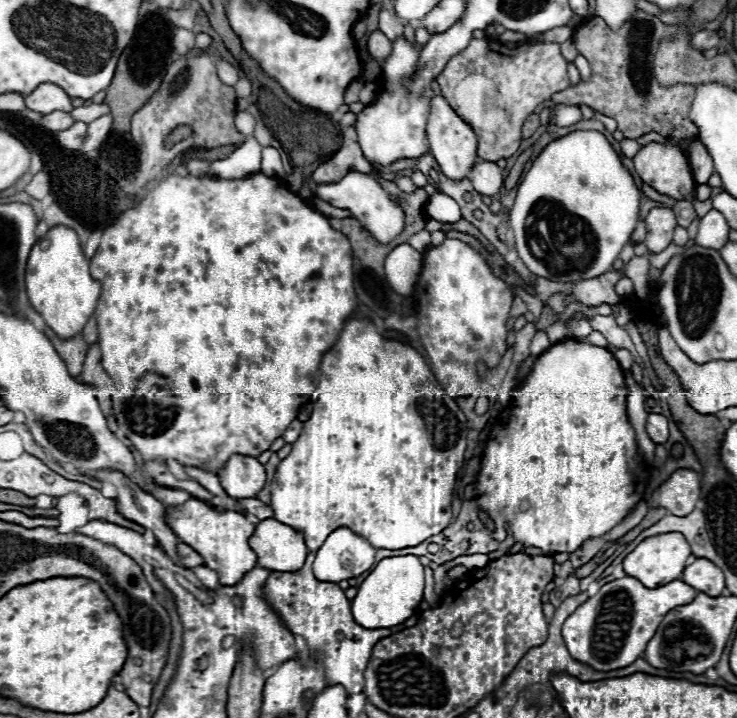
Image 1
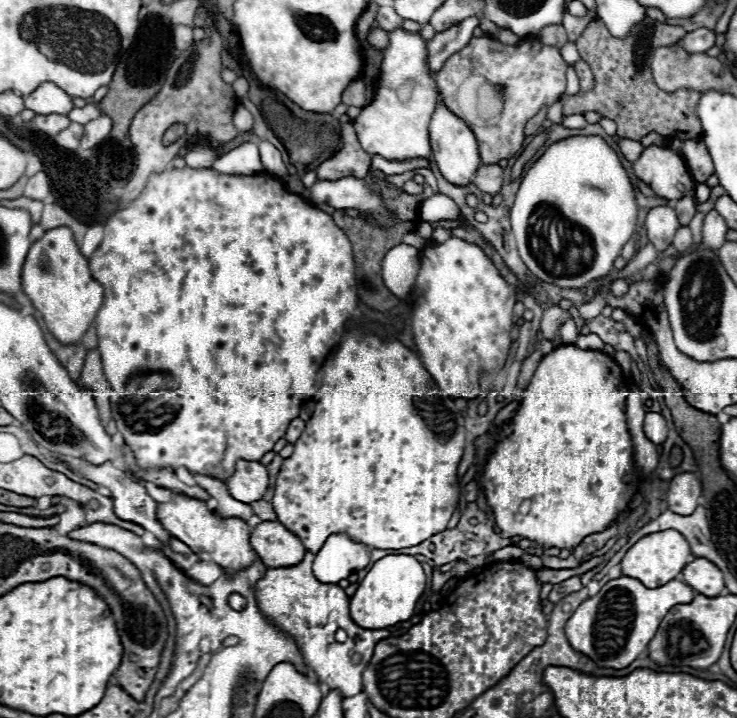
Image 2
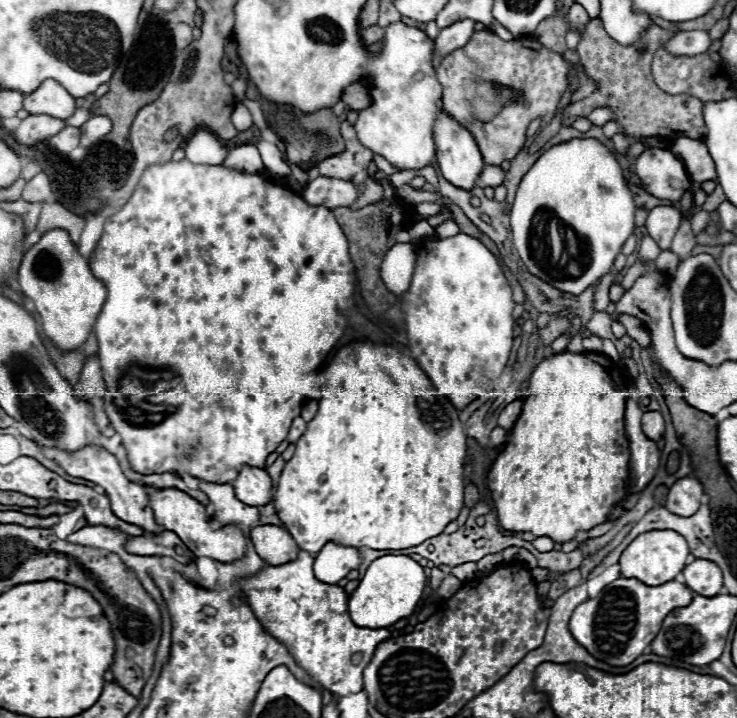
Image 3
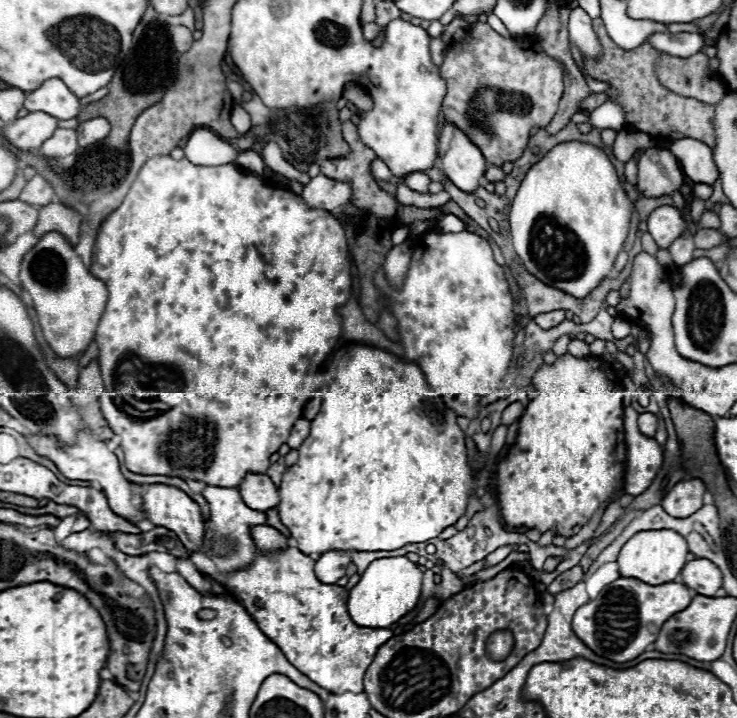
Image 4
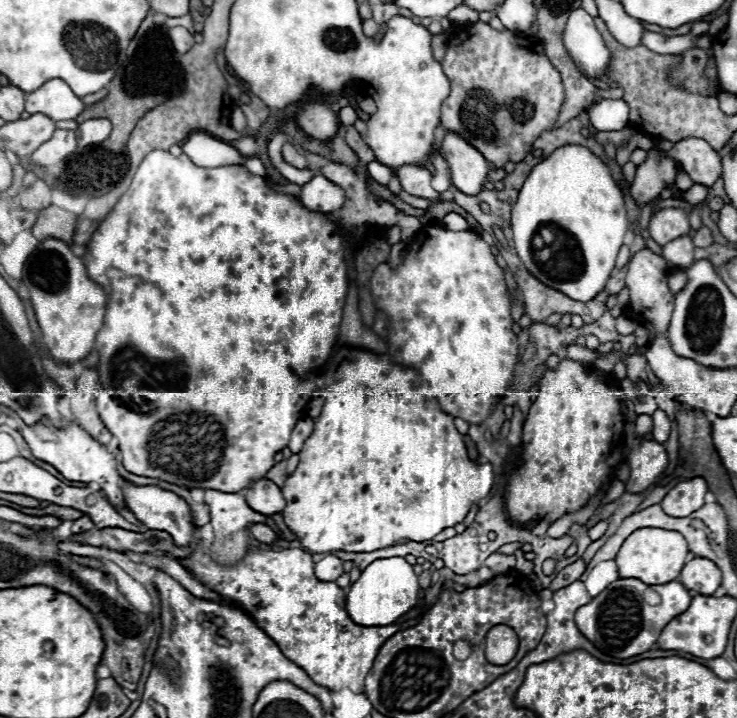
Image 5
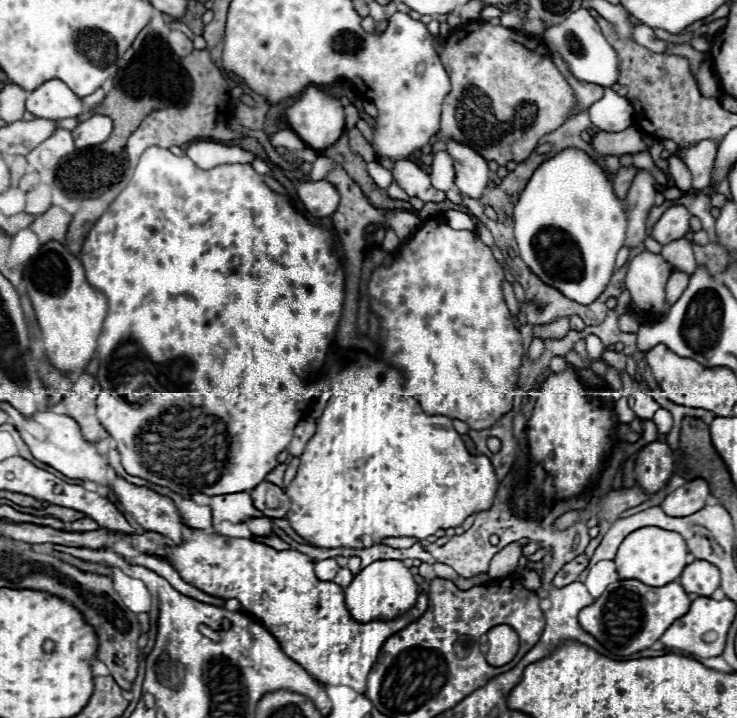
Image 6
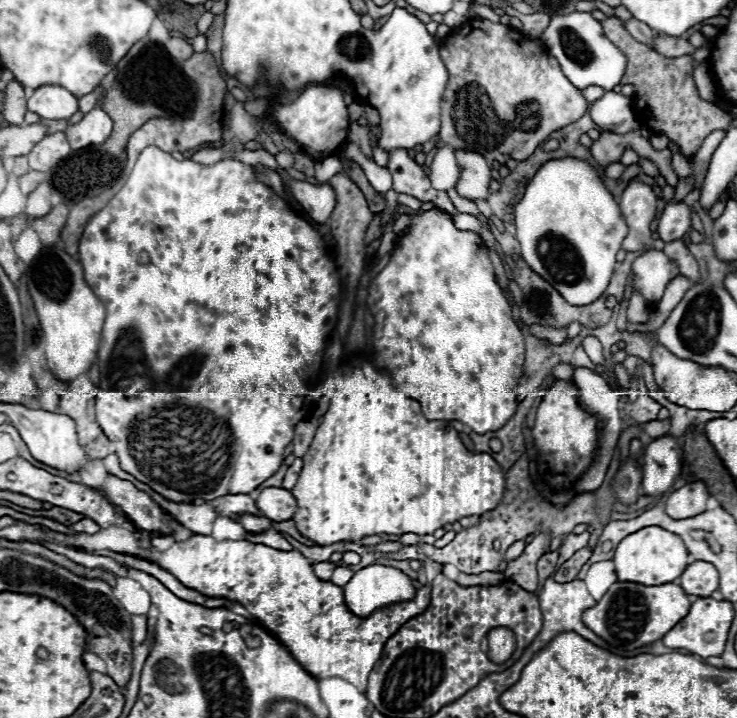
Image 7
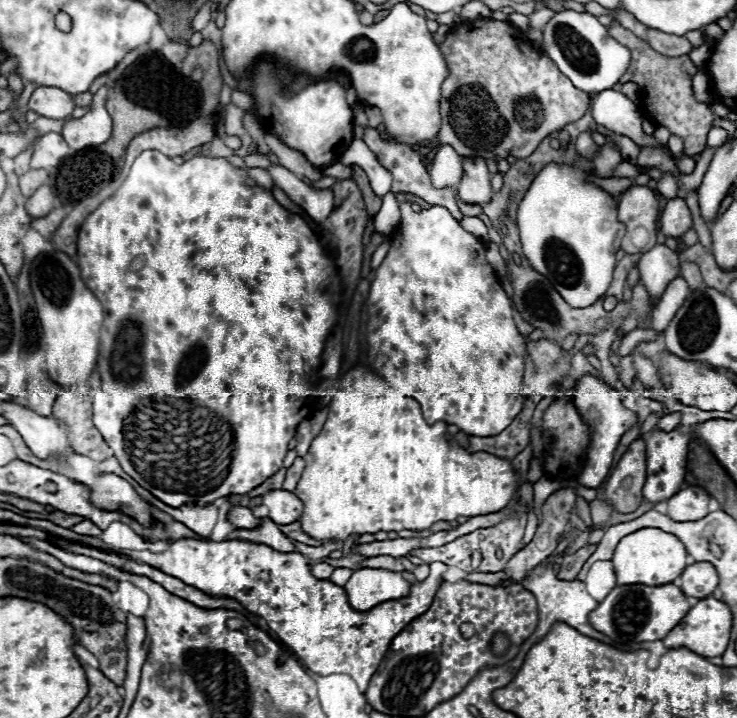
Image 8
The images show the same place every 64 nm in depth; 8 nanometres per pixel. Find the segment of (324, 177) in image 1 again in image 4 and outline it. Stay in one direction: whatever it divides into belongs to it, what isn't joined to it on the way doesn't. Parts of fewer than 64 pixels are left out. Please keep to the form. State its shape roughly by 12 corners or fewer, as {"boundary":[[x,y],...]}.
{"boundary":[[352,122],[342,124],[350,154],[324,160],[320,172],[350,182],[358,208],[392,218],[396,198],[370,176],[376,154],[358,138]]}

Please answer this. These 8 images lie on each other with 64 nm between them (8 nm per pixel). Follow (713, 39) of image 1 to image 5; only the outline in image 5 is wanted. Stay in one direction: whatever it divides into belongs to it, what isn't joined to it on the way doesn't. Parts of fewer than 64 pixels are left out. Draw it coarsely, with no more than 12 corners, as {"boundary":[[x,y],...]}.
{"boundary":[[644,32],[642,44],[658,54],[682,56],[698,36]]}

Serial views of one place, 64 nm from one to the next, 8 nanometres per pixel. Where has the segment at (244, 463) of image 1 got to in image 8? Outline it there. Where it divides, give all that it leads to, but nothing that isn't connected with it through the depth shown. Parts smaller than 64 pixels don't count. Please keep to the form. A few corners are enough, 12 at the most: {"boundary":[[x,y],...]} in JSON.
{"boundary":[[270,490],[262,496],[268,518],[292,524],[304,506],[294,492]]}

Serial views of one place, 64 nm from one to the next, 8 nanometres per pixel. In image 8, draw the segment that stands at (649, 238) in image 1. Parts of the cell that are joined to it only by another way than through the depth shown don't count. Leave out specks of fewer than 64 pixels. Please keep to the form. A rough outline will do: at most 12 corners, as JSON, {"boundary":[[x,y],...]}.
{"boundary":[[682,198],[668,200],[660,230],[680,238],[692,228],[692,216]]}

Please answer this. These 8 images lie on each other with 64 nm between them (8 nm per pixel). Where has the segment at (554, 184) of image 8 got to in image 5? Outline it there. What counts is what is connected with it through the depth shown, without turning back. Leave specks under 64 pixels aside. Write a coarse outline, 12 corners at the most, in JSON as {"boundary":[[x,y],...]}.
{"boundary":[[560,146],[512,206],[514,248],[578,302],[604,288],[628,212],[608,164]]}

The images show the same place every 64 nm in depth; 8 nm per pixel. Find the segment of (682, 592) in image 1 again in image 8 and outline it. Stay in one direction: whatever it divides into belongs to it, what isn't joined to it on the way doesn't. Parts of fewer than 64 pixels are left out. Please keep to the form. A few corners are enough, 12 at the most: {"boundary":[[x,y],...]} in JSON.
{"boundary":[[674,584],[614,586],[588,616],[614,644],[662,640],[688,614]]}

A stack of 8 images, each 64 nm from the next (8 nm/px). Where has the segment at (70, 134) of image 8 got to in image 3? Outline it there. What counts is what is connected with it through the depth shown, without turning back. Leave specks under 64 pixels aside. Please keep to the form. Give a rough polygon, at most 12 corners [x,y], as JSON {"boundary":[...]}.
{"boundary":[[108,116],[82,124],[80,146],[92,146],[112,130]]}

